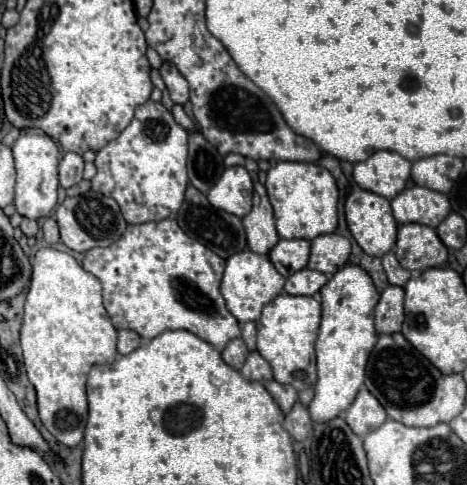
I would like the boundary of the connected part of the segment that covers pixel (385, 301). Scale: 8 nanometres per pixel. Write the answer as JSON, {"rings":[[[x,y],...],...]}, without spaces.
{"rings":[[[390,285],[376,305],[376,333],[398,333],[404,323],[404,289]]]}

